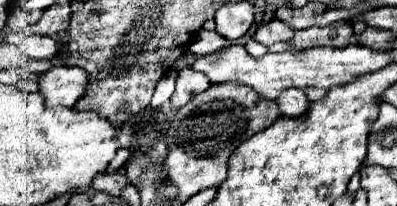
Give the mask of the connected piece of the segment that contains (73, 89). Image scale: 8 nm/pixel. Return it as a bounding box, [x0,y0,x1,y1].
[39,67,89,107]

